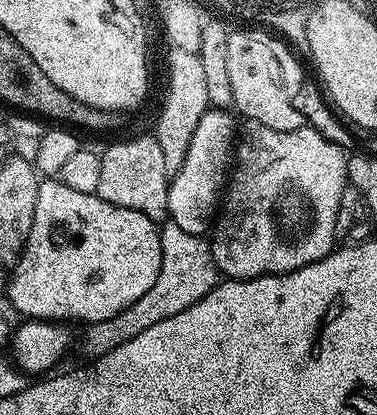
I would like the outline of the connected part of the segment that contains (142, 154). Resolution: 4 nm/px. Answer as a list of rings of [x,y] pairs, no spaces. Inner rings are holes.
[[[155,134],[136,135],[133,139],[124,139],[121,143],[112,143],[100,151],[102,169],[98,180],[96,196],[102,201],[110,201],[110,205],[118,205],[122,209],[134,209],[146,217],[150,217],[160,225],[168,219],[168,185],[170,172],[166,169],[166,157],[162,153],[162,145],[158,145]]]

